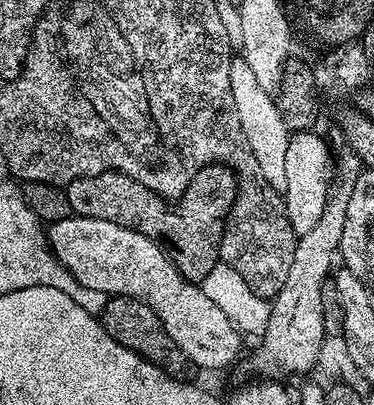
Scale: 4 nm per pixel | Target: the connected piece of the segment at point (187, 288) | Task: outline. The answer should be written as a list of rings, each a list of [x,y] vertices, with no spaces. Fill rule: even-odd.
[[[69,217],[51,224],[46,231],[46,243],[55,260],[78,281],[78,285],[86,285],[86,289],[98,289],[103,295],[125,295],[141,299],[154,313],[158,313],[158,321],[166,329],[173,348],[180,351],[196,367],[204,371],[220,371],[228,367],[240,355],[240,339],[242,332],[206,297],[203,286],[191,283],[172,264],[172,257],[160,244],[150,237],[138,233],[134,229],[126,229],[122,225],[114,225],[114,221],[98,221],[98,217]]]

